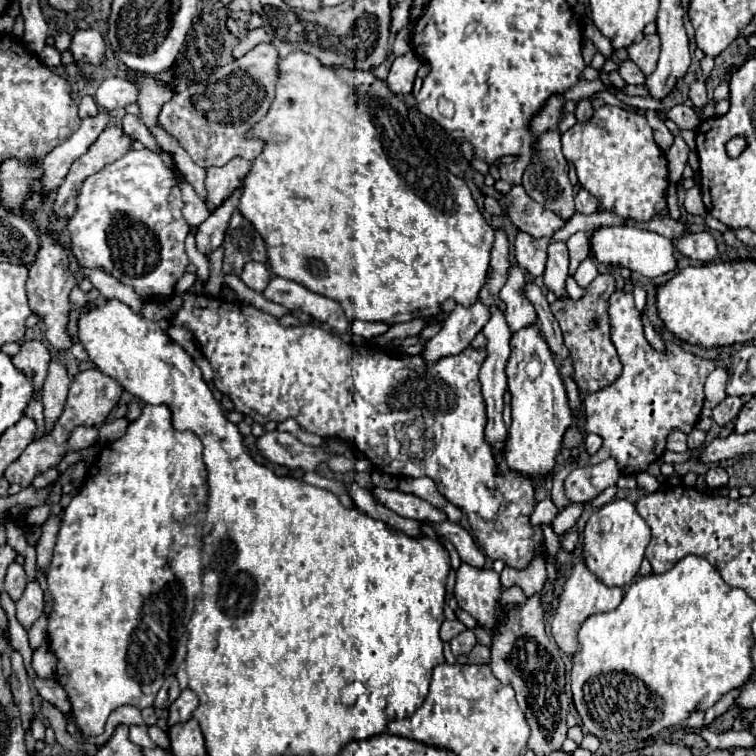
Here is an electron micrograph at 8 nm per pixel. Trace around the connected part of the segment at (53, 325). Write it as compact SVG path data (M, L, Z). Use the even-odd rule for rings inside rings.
M40 235L42 241L42 249L38 251L38 261L30 267L30 277L28 277L28 301L30 301L30 309L44 321L46 325L46 339L50 341L50 345L54 349L70 349L72 347L72 339L68 333L68 321L70 321L70 313L72 313L72 303L70 303L70 291L76 285L76 277L70 271L70 261L68 261L68 253L64 247L58 247L58 243L54 239L50 239L48 235Z

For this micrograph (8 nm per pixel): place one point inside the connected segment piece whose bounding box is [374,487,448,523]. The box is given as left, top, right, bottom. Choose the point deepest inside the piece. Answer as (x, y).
(408, 506)

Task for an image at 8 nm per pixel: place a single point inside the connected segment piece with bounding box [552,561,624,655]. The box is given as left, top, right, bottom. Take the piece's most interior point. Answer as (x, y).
(583, 593)

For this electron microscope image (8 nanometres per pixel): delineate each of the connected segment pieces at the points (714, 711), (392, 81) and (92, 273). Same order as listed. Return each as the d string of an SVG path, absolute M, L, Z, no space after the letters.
M740 688L734 689L723 696L716 704L708 708L705 713L707 713L707 719L704 722L704 727L708 727L714 719L725 713L728 709L732 708L735 704L737 697L740 694Z
M408 51L402 57L396 57L388 75L390 89L394 93L410 93L418 67L420 67L420 61L416 59L414 51Z
M78 267L78 273L82 277L86 277L104 299L118 299L122 303L126 303L134 313L140 313L140 307L144 305L140 301L140 297L134 293L134 289L130 289L128 285L122 285L118 279L114 279L112 275L104 273L102 269L90 269L90 267Z

